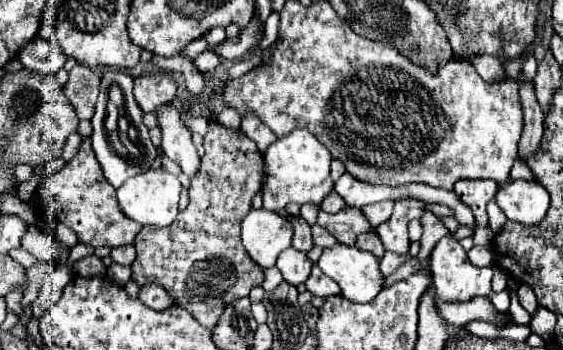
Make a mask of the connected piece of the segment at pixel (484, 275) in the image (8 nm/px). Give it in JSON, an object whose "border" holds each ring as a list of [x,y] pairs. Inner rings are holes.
{"border":[[[446,235],[442,237],[432,253],[430,253],[430,261],[428,261],[428,269],[432,273],[432,283],[434,283],[434,291],[436,297],[442,301],[470,301],[472,297],[483,296],[490,299],[497,311],[505,312],[510,307],[510,291],[504,289],[500,293],[494,293],[490,289],[490,281],[492,281],[492,269],[490,267],[474,267],[468,261],[466,251],[462,249],[460,241],[456,241],[454,237]]]}

